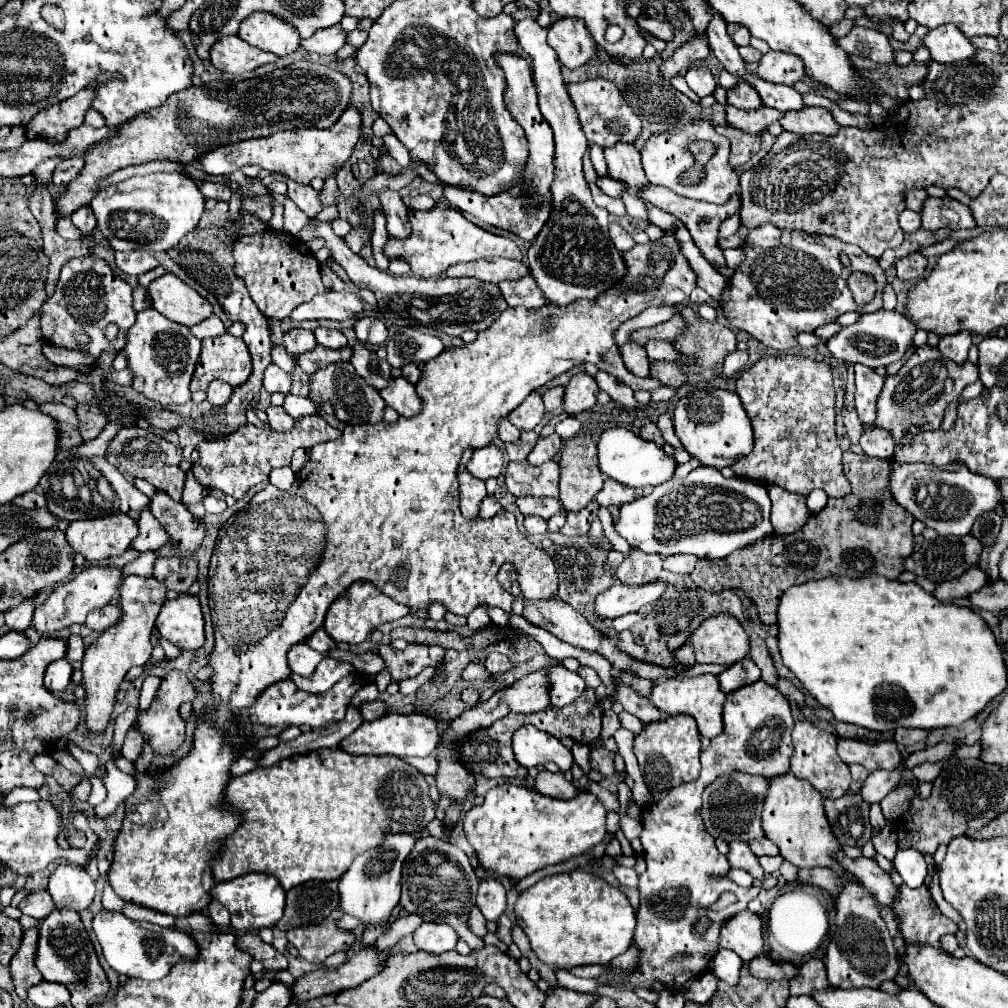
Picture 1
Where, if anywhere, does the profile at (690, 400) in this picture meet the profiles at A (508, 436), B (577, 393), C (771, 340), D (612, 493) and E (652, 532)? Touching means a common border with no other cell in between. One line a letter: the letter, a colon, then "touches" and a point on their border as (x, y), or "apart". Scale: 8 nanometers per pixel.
A: apart
B: apart
C: apart
D: apart
E: touches (710, 466)

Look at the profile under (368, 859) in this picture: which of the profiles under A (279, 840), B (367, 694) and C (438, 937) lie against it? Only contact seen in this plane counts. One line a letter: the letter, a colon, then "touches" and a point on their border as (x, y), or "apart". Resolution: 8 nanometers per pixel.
A: touches (375, 847)
B: apart
C: apart

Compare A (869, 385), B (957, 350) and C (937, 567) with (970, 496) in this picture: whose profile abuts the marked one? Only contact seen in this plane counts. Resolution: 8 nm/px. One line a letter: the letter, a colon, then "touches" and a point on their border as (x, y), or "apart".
A: apart
B: apart
C: touches (954, 535)

